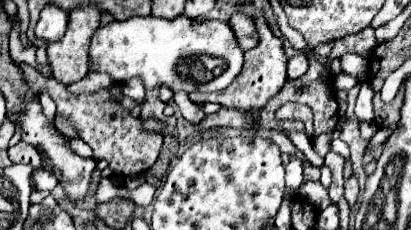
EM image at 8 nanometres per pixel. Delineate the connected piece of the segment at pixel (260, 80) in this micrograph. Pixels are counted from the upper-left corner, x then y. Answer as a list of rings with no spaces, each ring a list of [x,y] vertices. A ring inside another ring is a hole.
[[[263,16],[255,18],[261,42],[257,48],[245,52],[245,64],[243,64],[243,72],[235,78],[235,82],[223,90],[223,92],[215,92],[215,94],[199,94],[199,92],[191,92],[189,98],[193,102],[217,102],[225,108],[235,108],[235,110],[243,110],[243,112],[259,112],[269,98],[273,98],[279,88],[283,88],[285,80],[287,80],[287,56],[283,52],[283,44],[279,38],[275,38],[271,34],[271,30],[267,28],[267,24],[263,22]],[[285,74],[285,80],[283,80]]]

